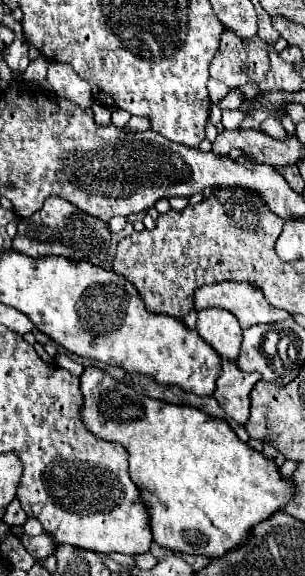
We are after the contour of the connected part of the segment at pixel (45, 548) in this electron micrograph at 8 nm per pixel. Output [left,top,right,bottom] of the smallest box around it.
[22,534,54,560]

